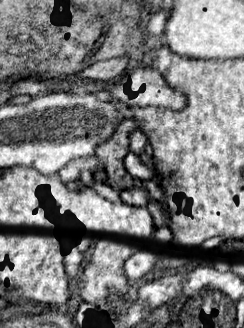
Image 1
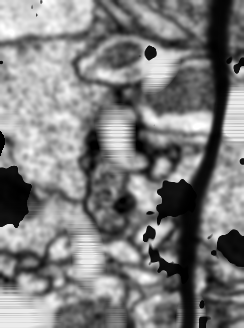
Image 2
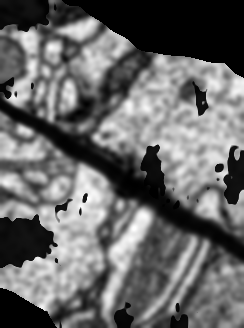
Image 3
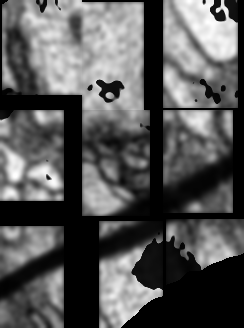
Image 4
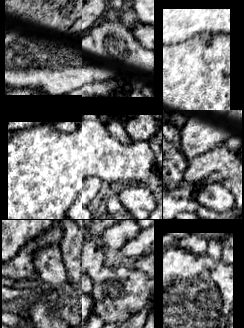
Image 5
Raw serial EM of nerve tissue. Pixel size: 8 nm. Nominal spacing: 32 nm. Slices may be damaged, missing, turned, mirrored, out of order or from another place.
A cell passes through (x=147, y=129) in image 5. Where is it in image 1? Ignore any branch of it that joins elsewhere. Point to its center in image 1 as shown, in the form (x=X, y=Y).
(x=136, y=198)

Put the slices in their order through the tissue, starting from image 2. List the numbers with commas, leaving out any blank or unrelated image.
2, 5, 3, 4, 1

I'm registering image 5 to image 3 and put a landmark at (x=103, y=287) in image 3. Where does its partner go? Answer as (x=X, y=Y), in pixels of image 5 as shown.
(x=18, y=90)

